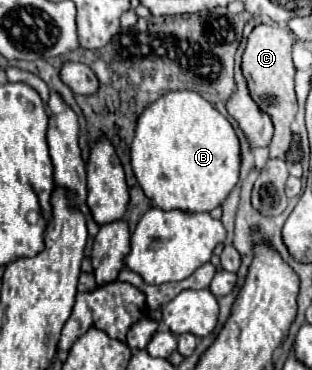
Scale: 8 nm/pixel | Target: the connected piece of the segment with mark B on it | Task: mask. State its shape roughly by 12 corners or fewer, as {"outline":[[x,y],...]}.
{"outline":[[194,91],[136,121],[154,207],[212,211],[238,183],[230,121]]}

